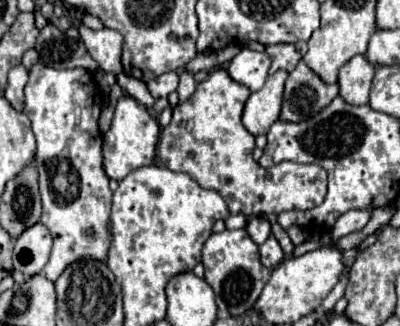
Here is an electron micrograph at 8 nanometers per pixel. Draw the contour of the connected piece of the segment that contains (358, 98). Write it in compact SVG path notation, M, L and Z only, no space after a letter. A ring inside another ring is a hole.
M354 56L350 62L346 62L338 72L340 96L352 106L368 104L374 70L376 66L372 66L372 62L368 62L364 56Z

